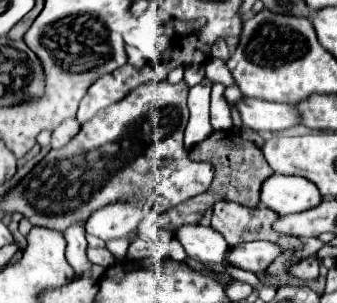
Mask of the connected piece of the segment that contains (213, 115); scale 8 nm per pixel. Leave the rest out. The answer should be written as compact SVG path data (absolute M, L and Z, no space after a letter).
M214 83L212 85L212 105L210 105L210 125L212 125L214 131L232 127L230 105L222 97L222 93L224 93L224 85L222 83Z

